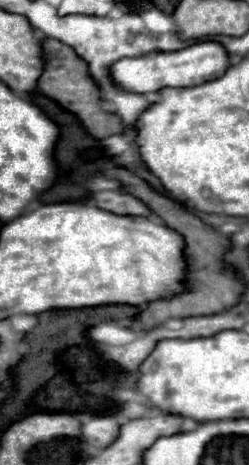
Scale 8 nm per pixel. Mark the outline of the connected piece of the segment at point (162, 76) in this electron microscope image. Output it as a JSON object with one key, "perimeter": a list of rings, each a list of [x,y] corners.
{"perimeter":[[[198,42],[178,52],[156,52],[138,58],[122,58],[110,66],[110,76],[114,76],[114,84],[126,92],[146,94],[158,92],[160,88],[190,88],[204,84],[208,80],[216,80],[228,68],[228,54],[218,42]]]}

